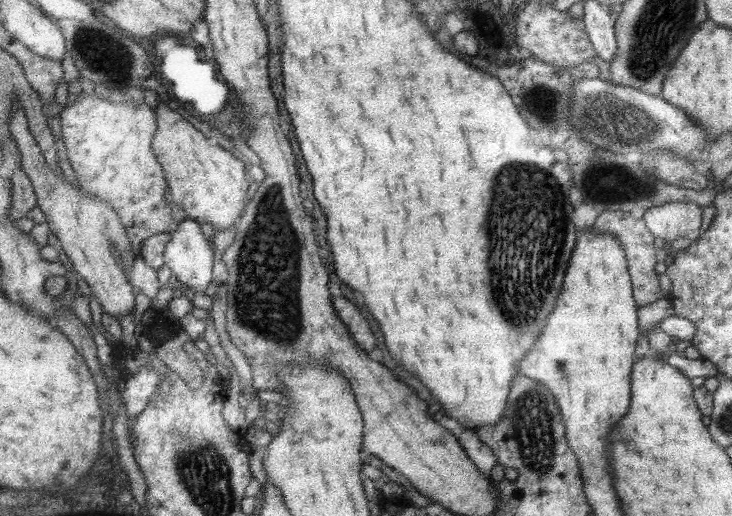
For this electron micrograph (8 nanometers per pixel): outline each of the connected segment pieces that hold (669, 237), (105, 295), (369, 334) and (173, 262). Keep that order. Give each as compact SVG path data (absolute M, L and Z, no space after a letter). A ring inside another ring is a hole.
M668 203L638 215L660 244L671 244L678 236L693 239L701 226L701 210L694 203Z
M21 104L18 105L15 106L17 109L13 113L10 130L18 143L21 166L32 179L38 206L46 214L47 223L58 240L59 248L67 256L74 272L85 280L91 294L97 297L102 312L115 316L117 320L119 316L133 314L135 291L128 281L125 269L129 267L129 263L135 256L131 252L128 234L120 222L119 215L110 208L107 202L85 194L79 186L71 185L49 166L47 158L42 153L43 149L30 130L25 109ZM113 251L119 253L119 258L117 254L113 254ZM121 259L123 259L123 266L121 266Z
M325 264L325 269L327 269L327 277L329 270L327 291L331 295L331 303L333 303L337 317L347 327L353 341L358 344L361 350L365 352L375 350L377 348L377 331L371 330L367 320L361 316L361 312L347 298L339 294L339 279L337 279L337 275L333 274L329 264Z
M183 218L175 226L175 230L169 233L169 240L165 244L162 257L165 266L172 273L172 279L178 280L180 284L185 284L193 293L203 292L207 288L207 284L212 281L213 250L211 250L210 242L203 236L200 224L193 219Z

